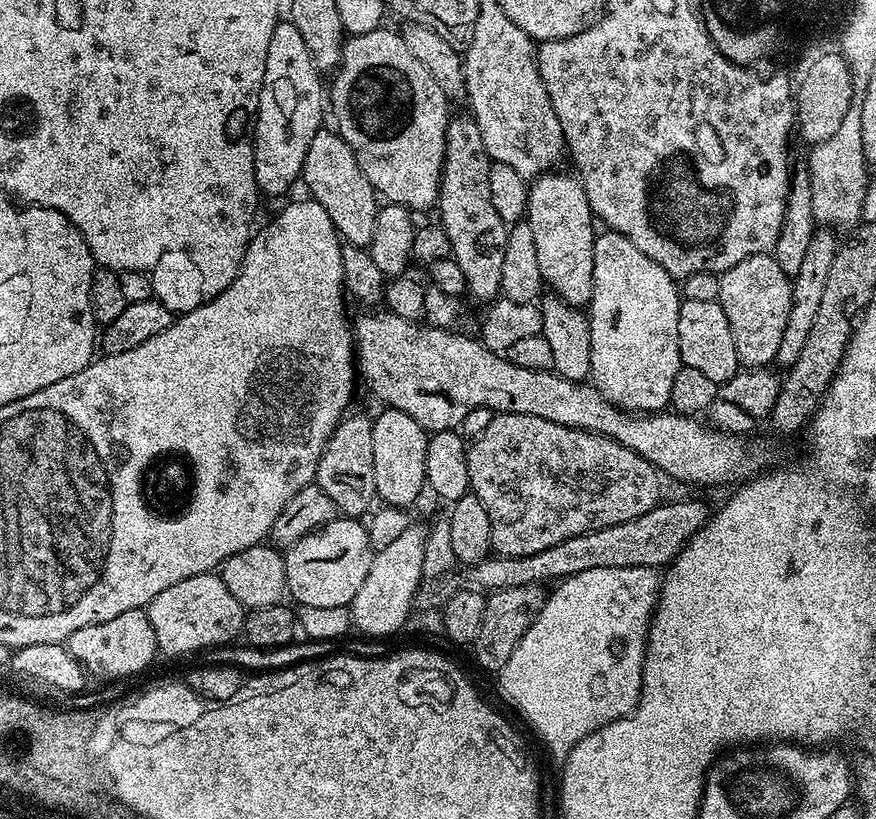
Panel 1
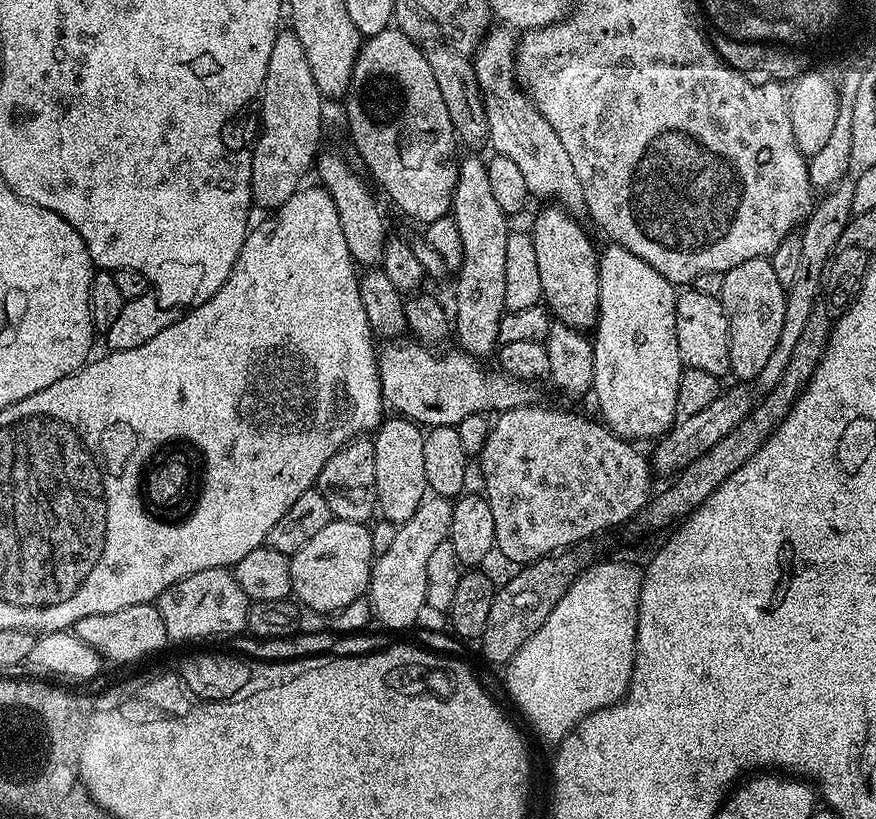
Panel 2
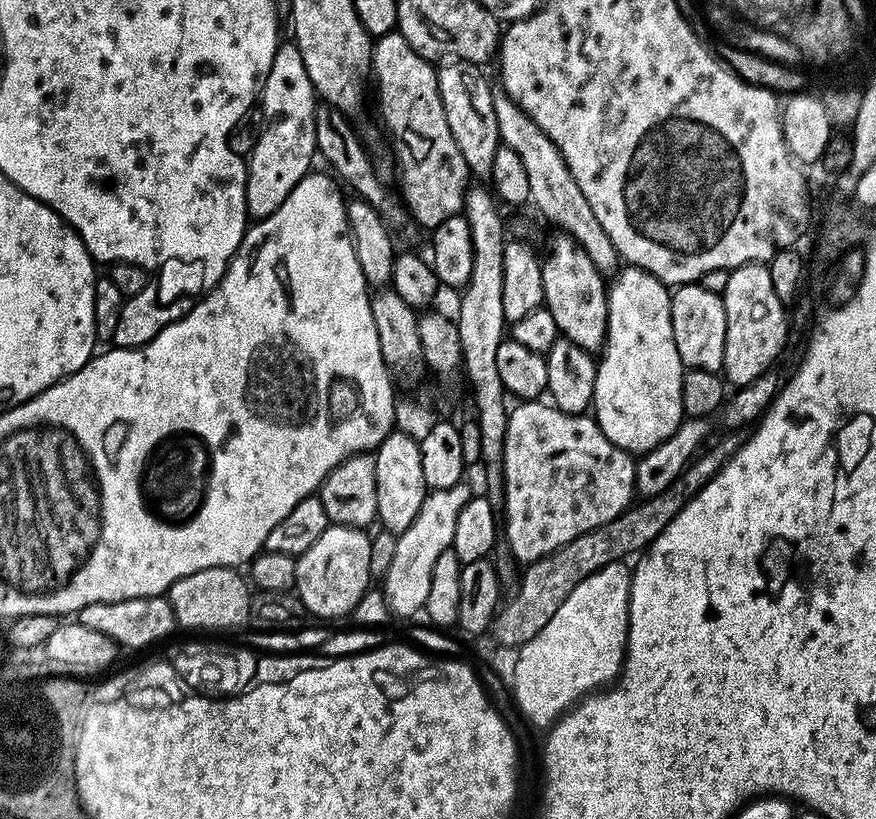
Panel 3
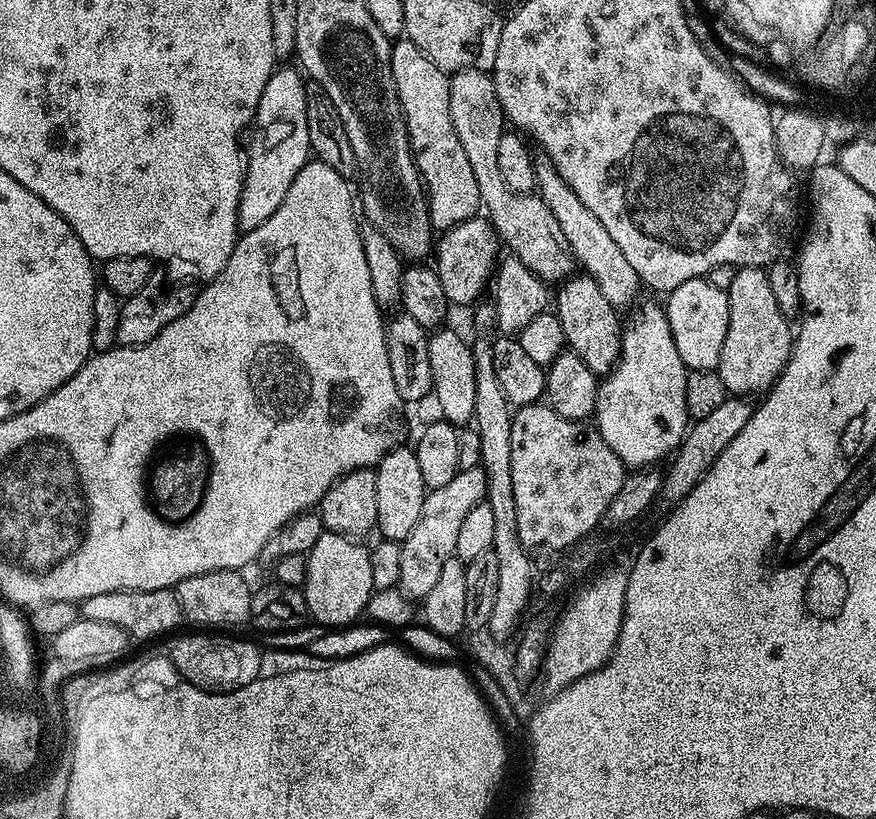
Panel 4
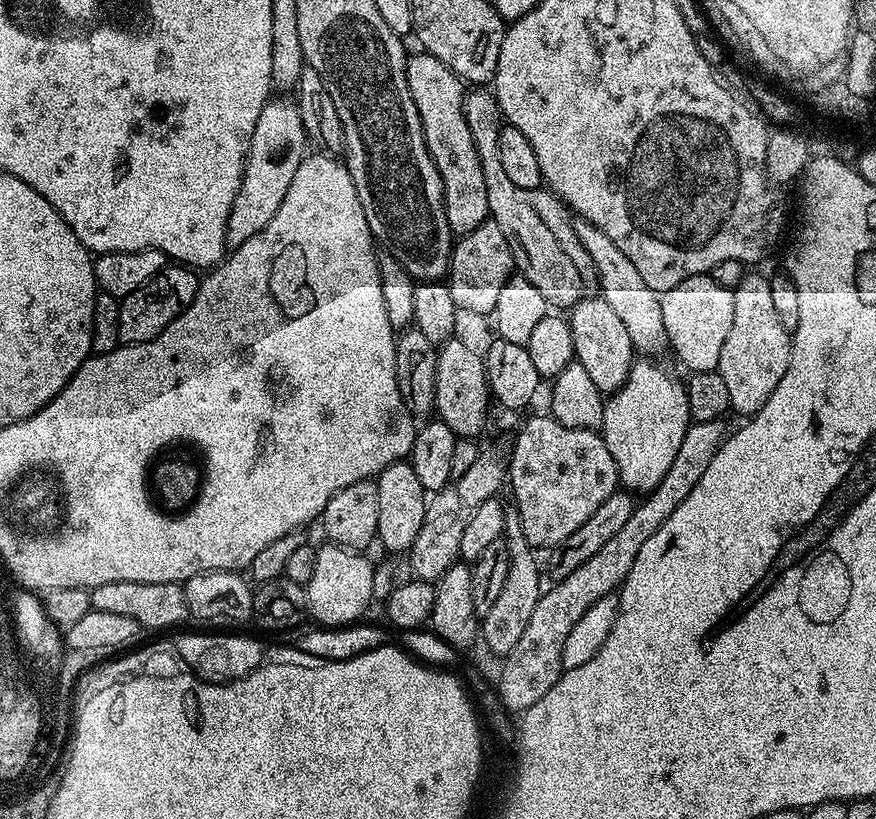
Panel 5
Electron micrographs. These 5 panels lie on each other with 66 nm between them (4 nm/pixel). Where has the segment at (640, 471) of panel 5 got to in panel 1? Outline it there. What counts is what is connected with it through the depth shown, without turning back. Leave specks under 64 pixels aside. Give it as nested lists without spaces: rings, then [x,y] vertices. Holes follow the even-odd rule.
[[[604,230],[594,242],[594,294],[587,309],[590,326],[591,383],[604,399],[633,414],[663,412],[670,405],[670,386],[682,367],[678,350],[678,310],[682,292],[677,281],[654,258],[646,258],[630,238]]]

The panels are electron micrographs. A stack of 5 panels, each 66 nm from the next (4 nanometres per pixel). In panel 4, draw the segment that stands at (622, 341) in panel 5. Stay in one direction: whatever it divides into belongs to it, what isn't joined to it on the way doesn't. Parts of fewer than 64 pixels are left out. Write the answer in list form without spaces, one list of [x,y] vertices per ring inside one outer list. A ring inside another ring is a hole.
[[[576,274],[559,285],[560,293],[554,296],[554,311],[558,322],[562,322],[562,334],[567,347],[598,378],[611,372],[620,357],[620,334],[622,320],[619,320],[618,309],[606,302],[606,294],[598,290],[598,282],[594,282],[586,274]]]

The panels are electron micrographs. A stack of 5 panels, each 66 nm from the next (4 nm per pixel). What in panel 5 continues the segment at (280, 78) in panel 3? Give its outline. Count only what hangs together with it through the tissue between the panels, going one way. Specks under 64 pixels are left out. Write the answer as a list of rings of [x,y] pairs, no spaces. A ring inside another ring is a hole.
[[[269,99],[262,114],[258,114],[252,141],[248,143],[248,161],[244,163],[244,177],[234,198],[230,218],[226,222],[226,245],[229,249],[242,246],[242,242],[254,238],[254,234],[258,234],[258,230],[262,230],[262,226],[266,226],[270,218],[274,218],[278,206],[282,206],[282,198],[286,198],[286,190],[294,178],[294,173],[304,161],[304,142],[306,143],[306,135],[295,99]]]

